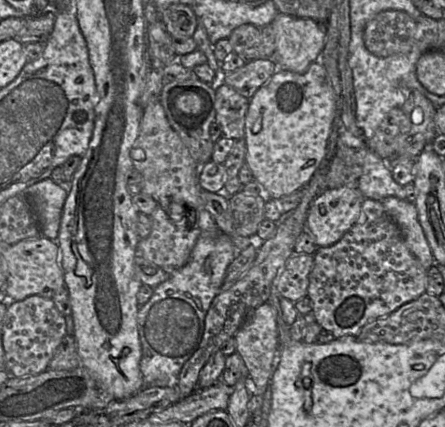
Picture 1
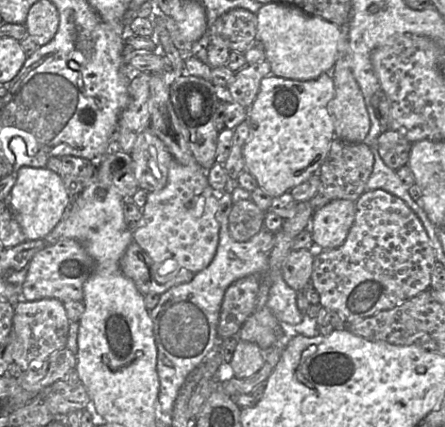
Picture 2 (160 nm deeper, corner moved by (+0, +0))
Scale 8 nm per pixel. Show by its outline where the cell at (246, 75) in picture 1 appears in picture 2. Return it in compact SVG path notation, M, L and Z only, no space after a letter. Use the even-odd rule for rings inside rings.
M267 60L246 65L236 72L233 82L228 86L231 98L249 109L260 90L262 79L270 74L272 70Z

